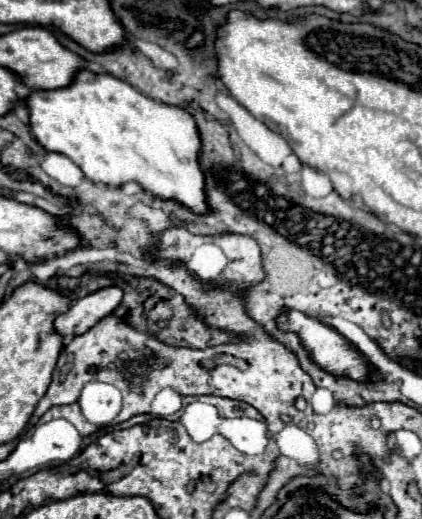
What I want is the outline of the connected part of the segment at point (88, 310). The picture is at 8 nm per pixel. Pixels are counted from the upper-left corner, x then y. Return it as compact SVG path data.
M110 286L102 288L86 298L80 298L70 304L68 312L56 316L54 328L62 338L72 338L88 332L96 322L100 322L104 316L112 314L116 306L120 304L120 288Z

